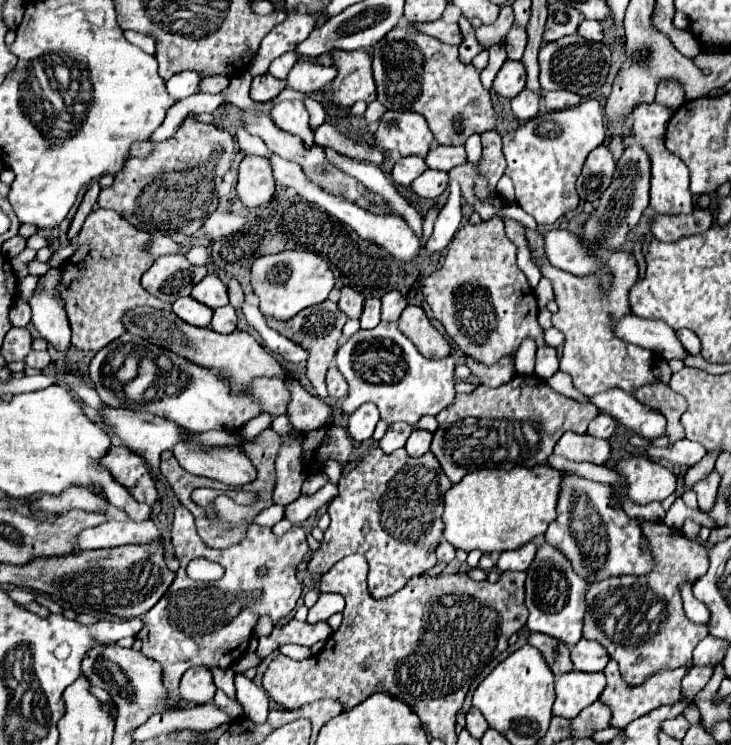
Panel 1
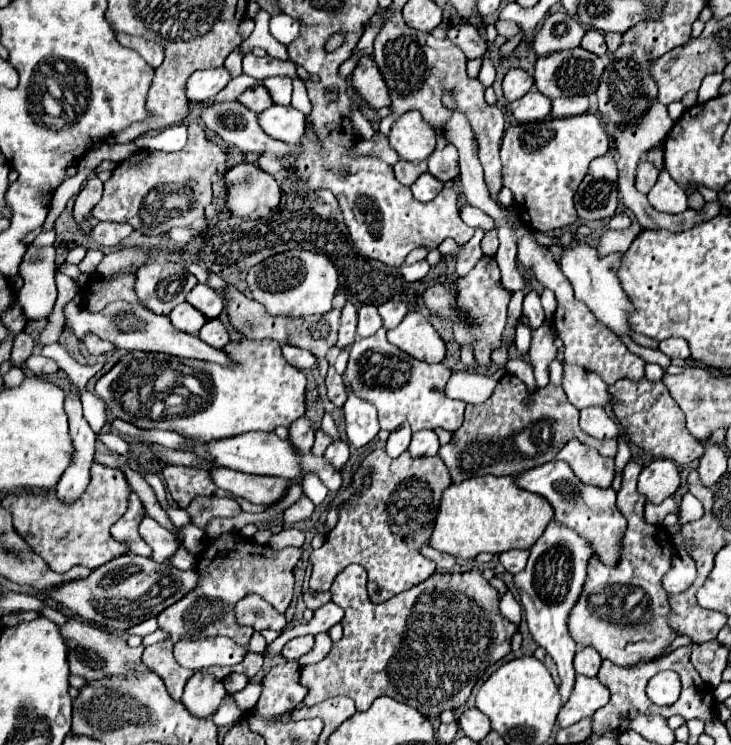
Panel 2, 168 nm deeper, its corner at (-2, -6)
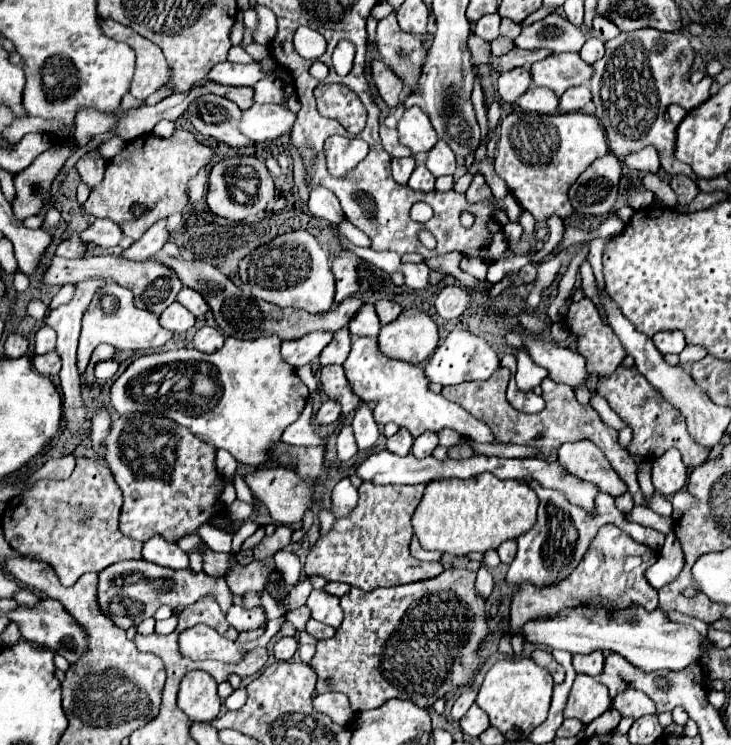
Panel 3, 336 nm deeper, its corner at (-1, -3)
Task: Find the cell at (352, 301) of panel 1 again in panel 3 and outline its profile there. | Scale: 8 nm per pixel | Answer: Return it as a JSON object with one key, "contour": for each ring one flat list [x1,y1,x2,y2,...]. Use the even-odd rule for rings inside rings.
{"contour":[[341,328,333,334,333,340,331,344,321,352,319,360,321,360,321,366,329,366,329,364,343,364,349,356,349,350,351,350,351,336,349,336,349,330,347,328]]}

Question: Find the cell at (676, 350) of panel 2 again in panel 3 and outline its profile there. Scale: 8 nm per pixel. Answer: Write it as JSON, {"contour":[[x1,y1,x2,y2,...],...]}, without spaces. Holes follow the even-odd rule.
{"contour":[[657,332,653,336,653,344,663,354,679,354,685,348,685,336,683,332]]}

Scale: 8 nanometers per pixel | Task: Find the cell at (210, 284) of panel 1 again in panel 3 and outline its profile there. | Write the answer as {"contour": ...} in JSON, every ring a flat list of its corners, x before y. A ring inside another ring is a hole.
{"contour":[[183,288,179,294,177,294,177,302,183,304,193,316,201,316,209,310,207,302,203,300,203,296,191,288]]}

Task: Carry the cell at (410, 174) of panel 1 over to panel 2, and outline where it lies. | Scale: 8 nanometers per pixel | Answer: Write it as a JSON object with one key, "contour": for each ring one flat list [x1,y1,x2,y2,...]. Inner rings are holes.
{"contour":[[398,161,396,165,394,165,394,175,396,175,396,179,402,183,402,185,406,185,406,187,410,187,422,173,426,173,428,171,428,163,426,161,420,161,420,163,408,163,408,161]]}

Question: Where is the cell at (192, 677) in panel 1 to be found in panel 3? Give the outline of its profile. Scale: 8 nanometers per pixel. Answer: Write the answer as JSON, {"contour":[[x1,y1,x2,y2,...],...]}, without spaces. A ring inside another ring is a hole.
{"contour":[[201,670,185,674,177,692,177,706,187,716,217,716,221,710,217,684]]}

